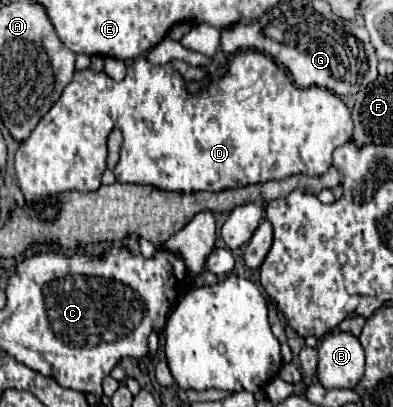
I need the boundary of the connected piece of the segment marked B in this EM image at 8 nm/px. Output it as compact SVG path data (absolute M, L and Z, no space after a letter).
M332 331L318 347L318 381L326 389L354 389L364 375L364 349L352 333Z

